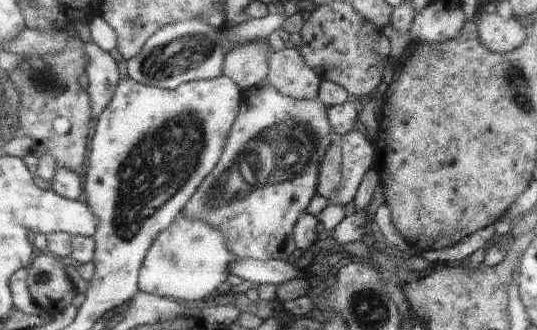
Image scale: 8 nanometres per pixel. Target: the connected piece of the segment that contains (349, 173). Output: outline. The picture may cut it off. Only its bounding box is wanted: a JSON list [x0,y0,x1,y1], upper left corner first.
[327,131,375,207]

